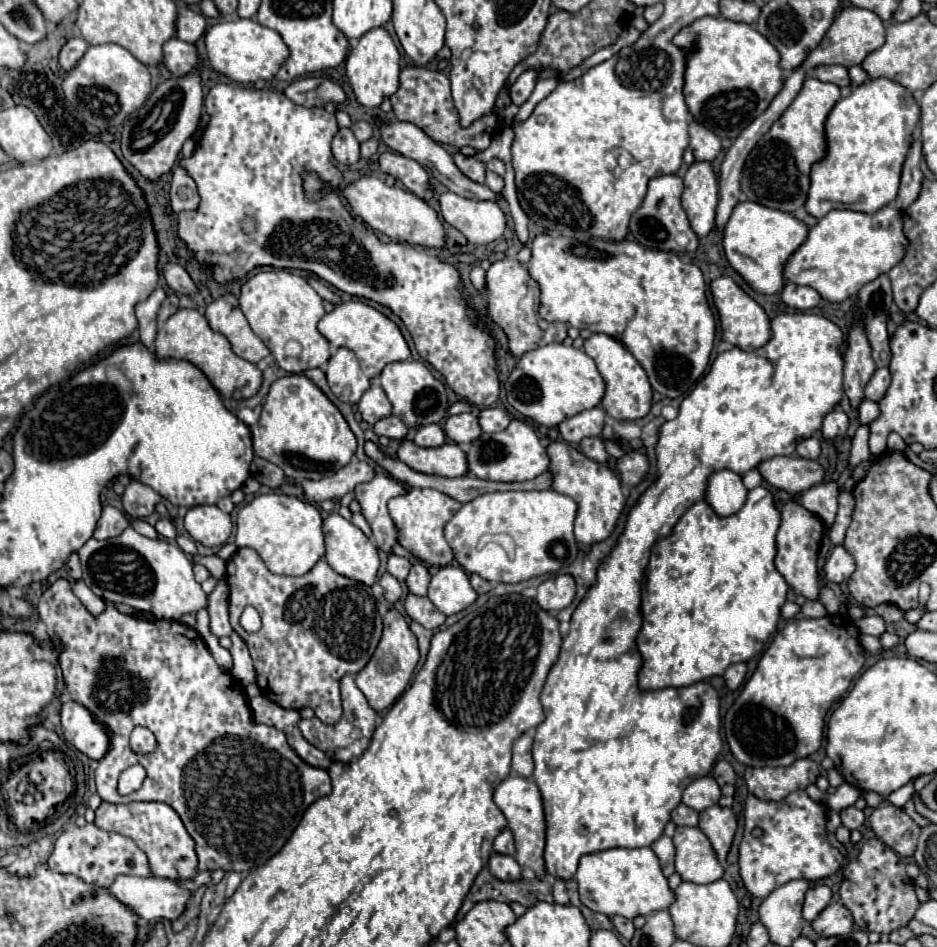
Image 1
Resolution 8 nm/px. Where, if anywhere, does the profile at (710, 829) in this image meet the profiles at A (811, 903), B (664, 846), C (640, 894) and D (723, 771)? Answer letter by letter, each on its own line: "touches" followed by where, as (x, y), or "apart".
A: apart
B: apart
C: apart
D: apart

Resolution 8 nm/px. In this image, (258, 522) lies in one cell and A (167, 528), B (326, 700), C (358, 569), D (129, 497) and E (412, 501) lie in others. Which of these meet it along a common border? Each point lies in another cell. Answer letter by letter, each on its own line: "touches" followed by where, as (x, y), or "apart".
A: apart
B: touches (274, 572)
C: touches (323, 535)
D: apart
E: apart

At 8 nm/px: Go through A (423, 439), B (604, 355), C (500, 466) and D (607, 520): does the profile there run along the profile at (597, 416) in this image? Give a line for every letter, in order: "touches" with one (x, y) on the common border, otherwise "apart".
A: apart
B: touches (604, 411)
C: apart
D: touches (567, 442)

